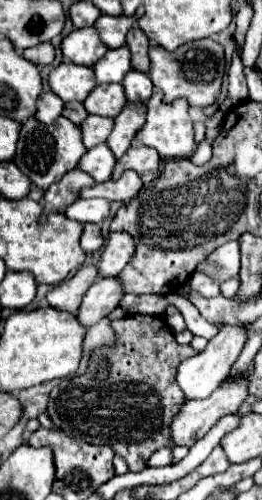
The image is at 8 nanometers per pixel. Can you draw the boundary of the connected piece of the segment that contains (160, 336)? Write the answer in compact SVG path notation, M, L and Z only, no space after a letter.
M126 315L120 321L112 321L112 331L116 333L114 345L108 349L110 357L110 379L106 383L96 383L92 379L92 363L86 375L76 375L74 379L62 379L58 387L52 389L48 401L48 417L66 435L82 439L92 445L110 445L112 451L128 463L130 471L144 469L144 461L158 449L170 447L170 423L172 417L184 405L182 391L176 385L176 369L180 361L196 355L190 345L178 345L174 333L164 319L154 315Z

